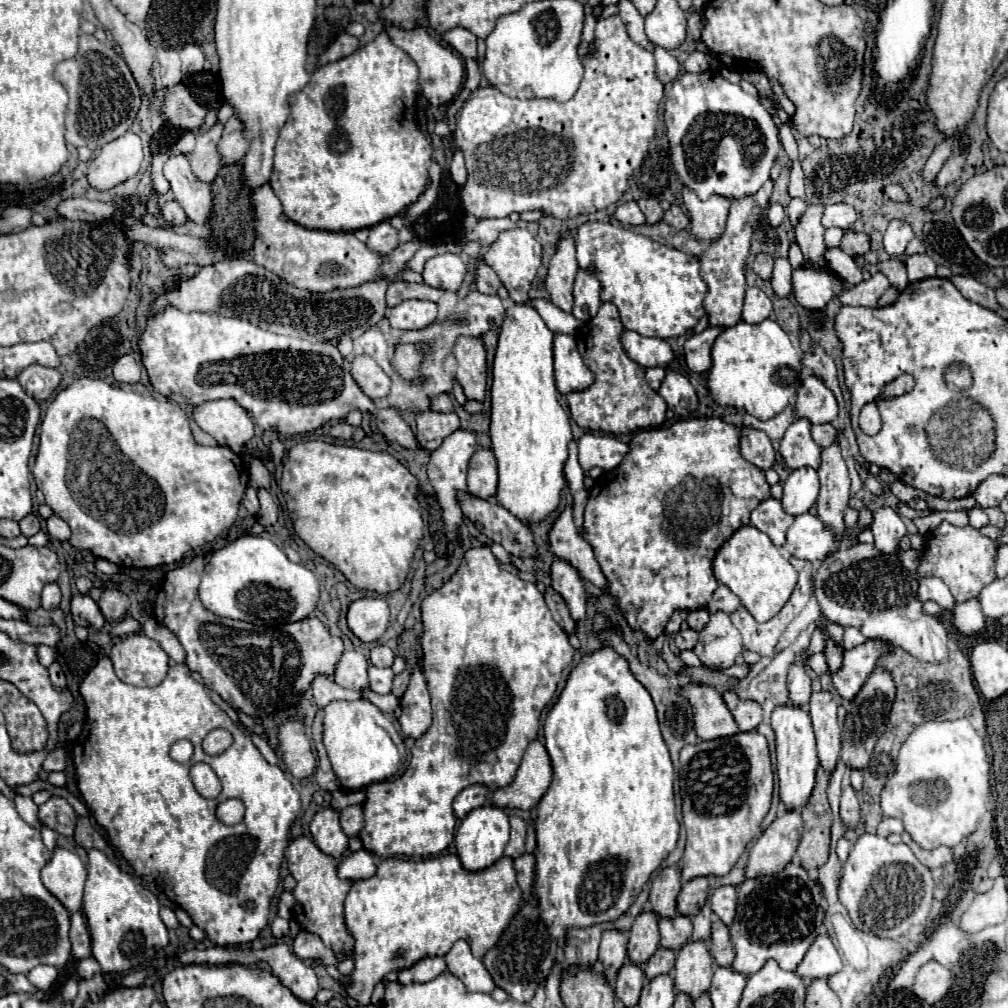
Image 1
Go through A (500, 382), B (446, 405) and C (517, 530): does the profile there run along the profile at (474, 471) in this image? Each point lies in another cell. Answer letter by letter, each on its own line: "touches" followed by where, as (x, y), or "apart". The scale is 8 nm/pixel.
A: touches (496, 471)
B: apart
C: touches (479, 497)

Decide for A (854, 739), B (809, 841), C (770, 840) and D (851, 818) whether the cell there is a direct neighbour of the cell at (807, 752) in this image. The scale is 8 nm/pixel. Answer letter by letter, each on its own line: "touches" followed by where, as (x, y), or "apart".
A: apart
B: touches (812, 789)
C: touches (790, 811)
D: apart

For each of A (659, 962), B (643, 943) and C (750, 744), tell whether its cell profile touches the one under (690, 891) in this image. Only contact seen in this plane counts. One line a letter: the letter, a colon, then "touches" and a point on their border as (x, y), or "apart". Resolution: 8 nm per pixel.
A: apart
B: apart
C: touches (696, 877)

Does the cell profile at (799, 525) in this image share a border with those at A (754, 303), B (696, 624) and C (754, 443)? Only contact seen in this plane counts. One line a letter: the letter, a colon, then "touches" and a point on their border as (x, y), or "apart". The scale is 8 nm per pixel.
A: apart
B: apart
C: apart

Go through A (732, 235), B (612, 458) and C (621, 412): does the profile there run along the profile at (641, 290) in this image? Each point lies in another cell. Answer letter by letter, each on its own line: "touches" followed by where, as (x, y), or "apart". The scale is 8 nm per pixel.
A: touches (705, 285)
B: apart
C: touches (617, 311)

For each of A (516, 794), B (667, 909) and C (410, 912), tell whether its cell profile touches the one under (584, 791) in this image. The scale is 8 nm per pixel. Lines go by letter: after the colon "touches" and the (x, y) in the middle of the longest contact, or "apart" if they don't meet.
A: touches (551, 774)
B: touches (655, 873)
C: touches (504, 929)

